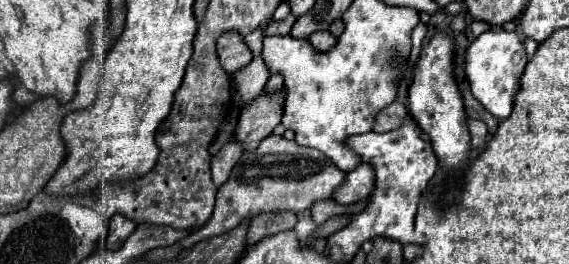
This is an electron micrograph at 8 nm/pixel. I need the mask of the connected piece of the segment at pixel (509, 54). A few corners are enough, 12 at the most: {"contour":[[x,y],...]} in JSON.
{"contour":[[515,32],[471,42],[473,96],[499,120],[515,104],[527,66]]}

